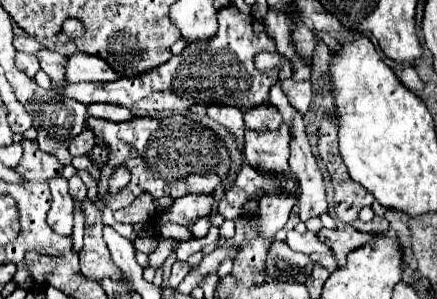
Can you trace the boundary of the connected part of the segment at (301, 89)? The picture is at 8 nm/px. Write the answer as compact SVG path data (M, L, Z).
M284 79L280 83L282 91L286 93L290 105L298 111L298 113L306 113L310 107L310 99L312 99L312 85L310 81L294 81L294 79Z

